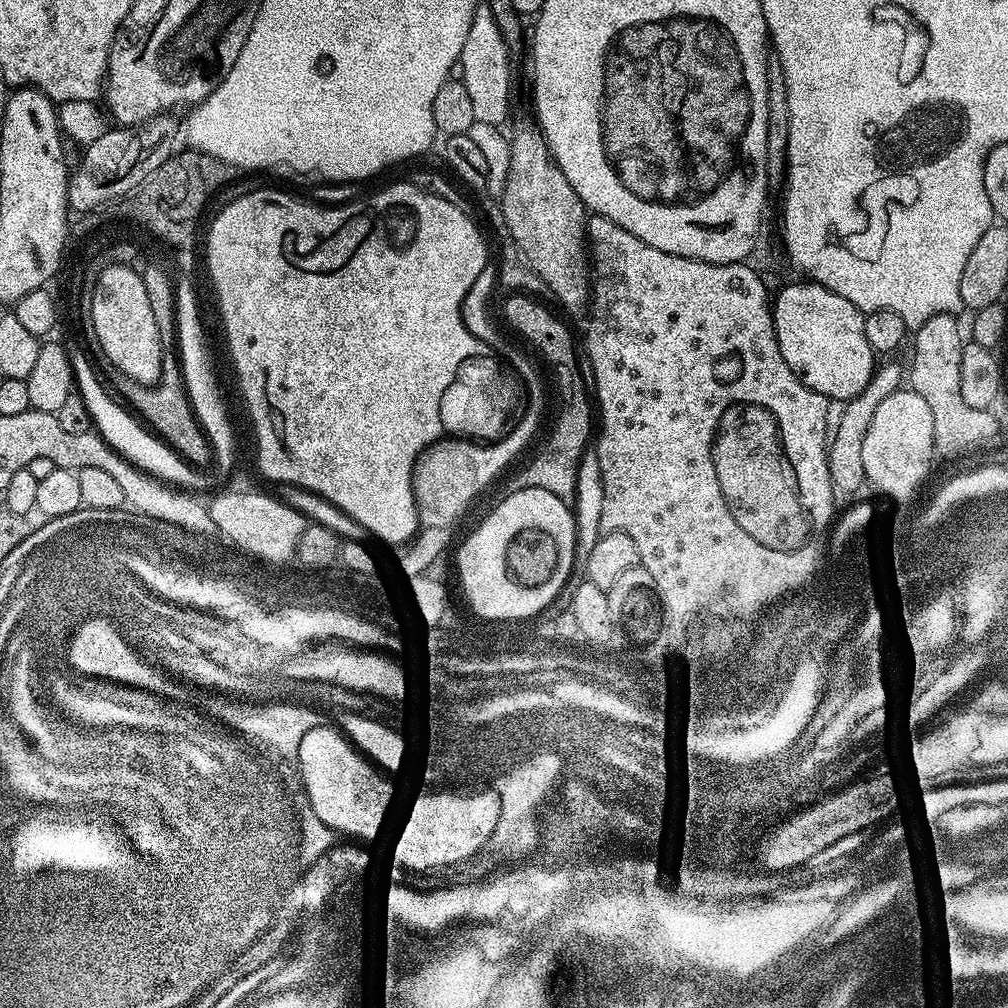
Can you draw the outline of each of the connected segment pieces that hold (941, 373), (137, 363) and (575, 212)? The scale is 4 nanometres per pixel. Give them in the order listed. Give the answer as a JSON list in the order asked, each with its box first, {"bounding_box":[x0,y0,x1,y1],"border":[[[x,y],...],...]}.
[{"bounding_box":[910,312,996,456],"border":[[[951,312],[932,316],[923,326],[915,329],[911,337],[910,388],[922,394],[926,406],[930,406],[930,414],[934,414],[935,451],[944,456],[956,456],[975,444],[984,444],[996,432],[991,416],[993,413],[974,410],[974,406],[966,406],[962,398],[962,350],[966,340],[960,337],[960,324],[956,319]]]},{"bounding_box":[90,262,164,384],"border":[[[112,262],[104,268],[92,291],[90,307],[95,333],[109,365],[115,371],[126,374],[139,384],[155,384],[160,378],[164,357],[159,323],[154,320],[143,275],[136,268],[127,268],[120,263]]]},{"bounding_box":[498,127,590,312],"border":[[[535,127],[520,128],[511,133],[510,170],[504,183],[504,190],[498,203],[504,212],[507,235],[511,243],[520,250],[521,256],[527,260],[538,278],[546,282],[549,293],[568,312],[580,312],[590,304],[590,249],[586,243],[586,209],[578,194],[574,194],[574,186],[566,182],[566,174],[557,166],[548,150],[548,144]]]}]

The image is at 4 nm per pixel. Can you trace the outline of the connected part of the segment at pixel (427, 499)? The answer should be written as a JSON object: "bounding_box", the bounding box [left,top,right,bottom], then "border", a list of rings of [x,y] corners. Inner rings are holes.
{"bounding_box":[412,438,484,528],"border":[[[441,438],[416,459],[412,489],[416,499],[416,513],[423,527],[448,528],[464,511],[473,507],[470,498],[480,488],[480,480],[484,480],[484,472],[476,472],[476,466],[478,470],[482,466],[483,456],[483,447],[471,439]]]}

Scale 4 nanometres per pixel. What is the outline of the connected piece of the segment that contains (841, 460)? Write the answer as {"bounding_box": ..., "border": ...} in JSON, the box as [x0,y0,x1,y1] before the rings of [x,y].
{"bounding_box":[828,363,906,493],"border":[[[881,363],[873,372],[870,382],[866,382],[866,388],[862,394],[847,401],[840,412],[840,417],[835,417],[834,427],[830,432],[828,445],[828,469],[832,479],[833,489],[837,493],[852,492],[859,484],[865,483],[864,471],[862,470],[862,442],[866,438],[866,430],[870,430],[870,421],[874,418],[882,398],[890,398],[890,394],[901,391],[902,383],[906,380],[906,368],[900,364]]]}

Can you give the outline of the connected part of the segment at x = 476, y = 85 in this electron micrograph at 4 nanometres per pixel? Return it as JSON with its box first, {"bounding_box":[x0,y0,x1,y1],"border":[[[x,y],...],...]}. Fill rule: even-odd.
{"bounding_box":[459,2,510,127],"border":[[[486,2],[475,8],[471,19],[470,31],[466,34],[465,45],[459,60],[463,63],[463,85],[473,102],[473,113],[476,122],[499,127],[507,118],[510,110],[510,49],[504,41],[496,16]]]}

